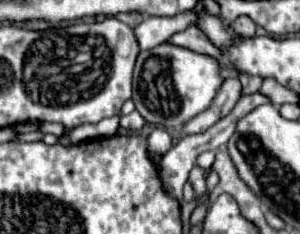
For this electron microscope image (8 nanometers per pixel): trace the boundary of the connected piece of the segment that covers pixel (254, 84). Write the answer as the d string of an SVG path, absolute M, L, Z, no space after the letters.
M241 73L239 75L239 81L243 83L243 97L245 95L249 95L249 93L257 93L259 89L261 89L261 83L263 83L263 79L261 77L253 77L253 75L245 75L245 73Z

